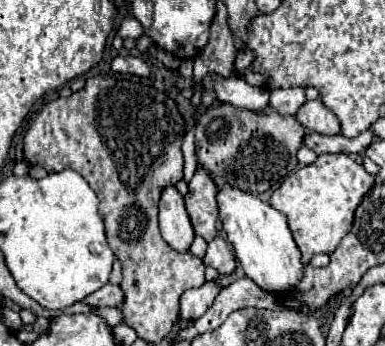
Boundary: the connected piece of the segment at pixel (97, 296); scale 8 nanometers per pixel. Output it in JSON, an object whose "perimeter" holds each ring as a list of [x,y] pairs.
{"perimeter":[[[105,284],[103,288],[99,288],[99,292],[93,292],[91,296],[87,296],[87,300],[83,300],[83,304],[87,306],[119,306],[121,302],[123,292],[115,284]]]}

